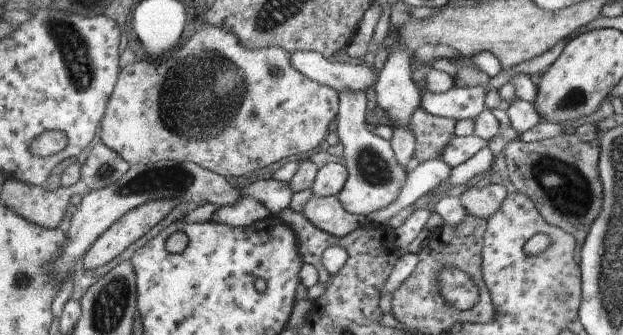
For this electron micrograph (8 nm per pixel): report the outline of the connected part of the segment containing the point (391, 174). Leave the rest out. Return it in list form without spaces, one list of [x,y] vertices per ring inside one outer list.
[[[340,91],[341,106],[339,108],[339,124],[337,136],[344,150],[342,157],[349,170],[349,179],[344,190],[337,196],[348,212],[355,215],[372,215],[389,207],[402,194],[408,179],[409,171],[397,159],[390,140],[385,140],[372,133],[366,124],[368,108],[374,105],[374,94],[366,91]]]

